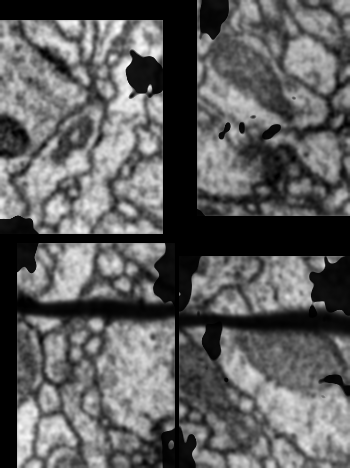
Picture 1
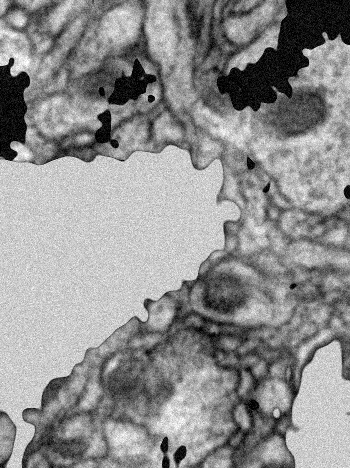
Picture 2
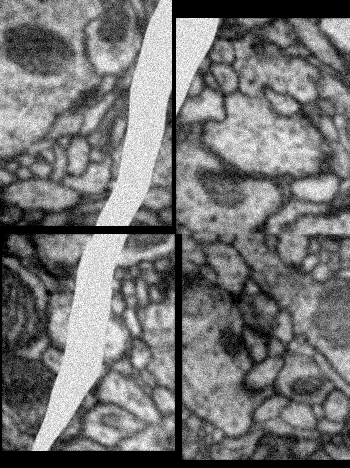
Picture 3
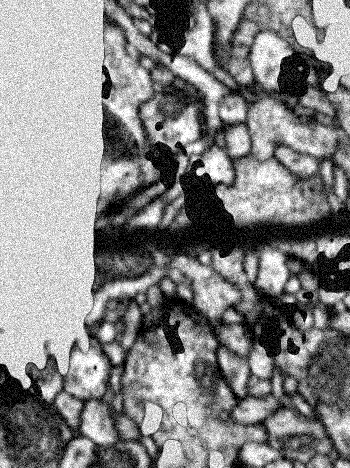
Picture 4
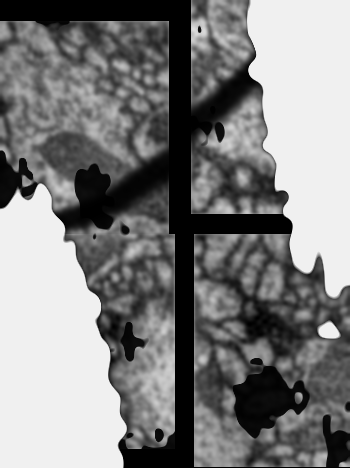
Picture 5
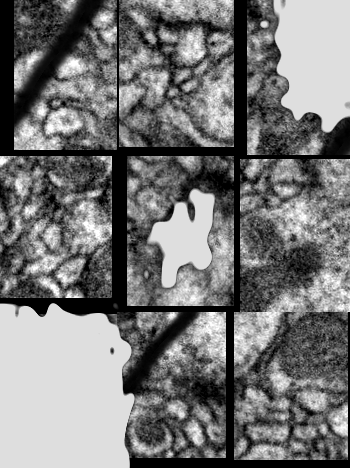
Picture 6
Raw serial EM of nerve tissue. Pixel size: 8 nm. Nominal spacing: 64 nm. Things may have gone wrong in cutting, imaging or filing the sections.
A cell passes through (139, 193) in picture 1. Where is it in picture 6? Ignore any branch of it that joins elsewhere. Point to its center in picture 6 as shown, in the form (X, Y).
(208, 325)

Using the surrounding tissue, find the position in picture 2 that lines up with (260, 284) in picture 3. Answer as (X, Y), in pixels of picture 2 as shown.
(124, 339)

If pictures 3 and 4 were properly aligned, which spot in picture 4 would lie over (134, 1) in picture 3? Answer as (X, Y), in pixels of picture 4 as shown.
(189, 87)

